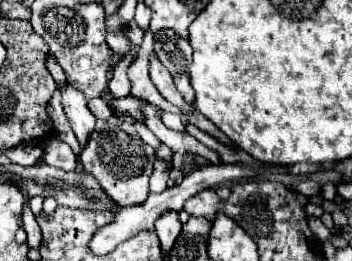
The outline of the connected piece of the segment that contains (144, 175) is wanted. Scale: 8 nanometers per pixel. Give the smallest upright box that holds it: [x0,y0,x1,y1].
[79,115,155,207]

